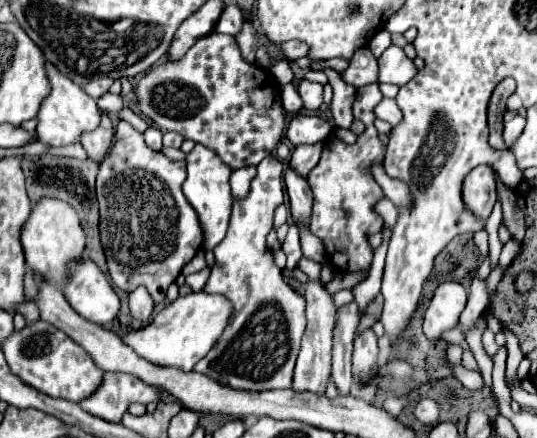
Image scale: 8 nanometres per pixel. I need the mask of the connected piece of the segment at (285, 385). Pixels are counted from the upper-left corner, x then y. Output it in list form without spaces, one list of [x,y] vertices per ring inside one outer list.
[[[268,155],[257,166],[250,193],[244,199],[234,199],[228,233],[224,237],[230,243],[222,241],[214,247],[216,265],[202,289],[204,293],[226,297],[232,303],[232,313],[220,339],[192,371],[242,391],[290,389],[300,339],[306,327],[304,297],[284,281],[282,271],[276,267],[274,255],[266,245],[266,235],[274,227],[274,211],[284,203],[282,171],[284,165],[274,155]]]

